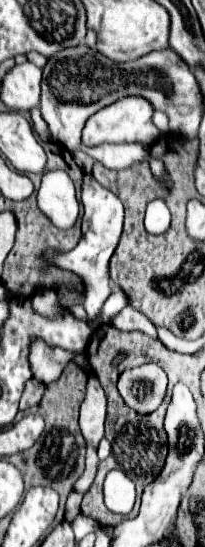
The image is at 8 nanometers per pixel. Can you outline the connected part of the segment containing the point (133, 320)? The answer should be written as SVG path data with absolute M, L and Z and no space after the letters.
M127 305L117 317L113 317L111 323L113 323L117 329L123 329L123 331L141 331L141 333L153 337L153 339L159 339L157 329L155 329L151 323L147 323L147 321L141 317L141 313L135 313L135 309L131 309L129 305Z

